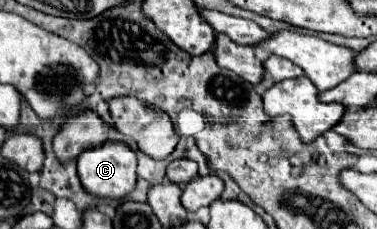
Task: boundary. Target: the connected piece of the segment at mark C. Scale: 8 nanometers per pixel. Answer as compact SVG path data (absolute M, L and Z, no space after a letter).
M105 141L99 147L87 149L77 157L77 173L83 183L83 187L97 197L111 197L111 199L121 199L127 193L135 189L135 167L137 167L137 157L129 149L127 143L121 141Z

